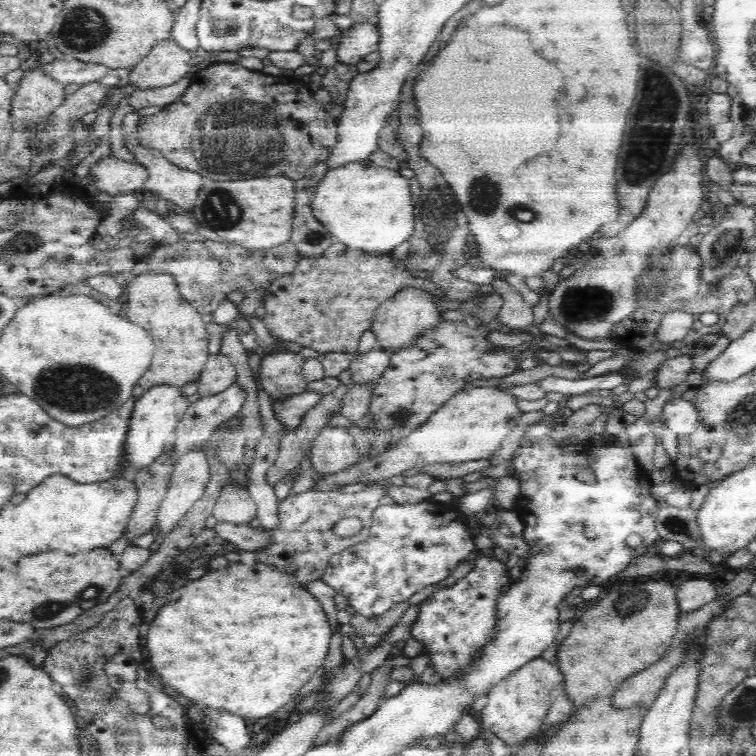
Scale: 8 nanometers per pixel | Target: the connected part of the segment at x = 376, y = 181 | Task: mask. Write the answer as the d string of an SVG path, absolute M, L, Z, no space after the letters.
M369 159L328 167L313 188L309 207L314 218L317 218L335 241L343 242L353 249L391 252L399 244L409 240L414 232L413 218L416 207L415 202L411 200L408 180L398 171L377 166Z

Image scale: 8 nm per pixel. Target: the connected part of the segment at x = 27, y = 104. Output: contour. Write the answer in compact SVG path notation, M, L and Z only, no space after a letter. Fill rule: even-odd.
M44 66L26 71L17 84L11 102L13 130L18 130L22 122L34 122L34 118L52 114L66 98L66 85L46 72Z

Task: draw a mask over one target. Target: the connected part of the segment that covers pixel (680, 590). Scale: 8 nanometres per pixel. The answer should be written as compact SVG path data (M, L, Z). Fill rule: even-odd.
M701 579L684 580L677 588L679 616L698 610L715 598L716 588L710 582Z

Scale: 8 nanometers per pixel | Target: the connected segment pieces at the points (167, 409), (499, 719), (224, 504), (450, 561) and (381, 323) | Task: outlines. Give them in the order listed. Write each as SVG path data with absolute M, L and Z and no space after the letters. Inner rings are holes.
M155 383L135 400L129 432L129 454L126 458L127 475L123 473L122 477L131 478L142 465L149 465L156 460L163 446L174 438L174 430L190 404L192 402L188 394L184 394L182 385L174 383Z
M542 657L533 658L520 668L496 681L481 703L482 725L509 745L517 745L539 724L550 705L565 691L564 673L556 661L548 662Z
M224 488L221 500L216 503L212 516L220 523L250 525L257 518L258 508L247 490Z
M429 500L380 506L372 514L367 538L335 552L320 578L337 593L347 596L349 606L361 615L379 615L429 584L442 583L476 550L467 524L446 520L446 510Z
M406 285L392 298L386 300L377 310L377 318L374 318L372 332L376 334L377 344L386 347L388 351L409 345L414 335L422 328L433 325L439 317L436 309L437 302L433 295L417 288L416 285Z

